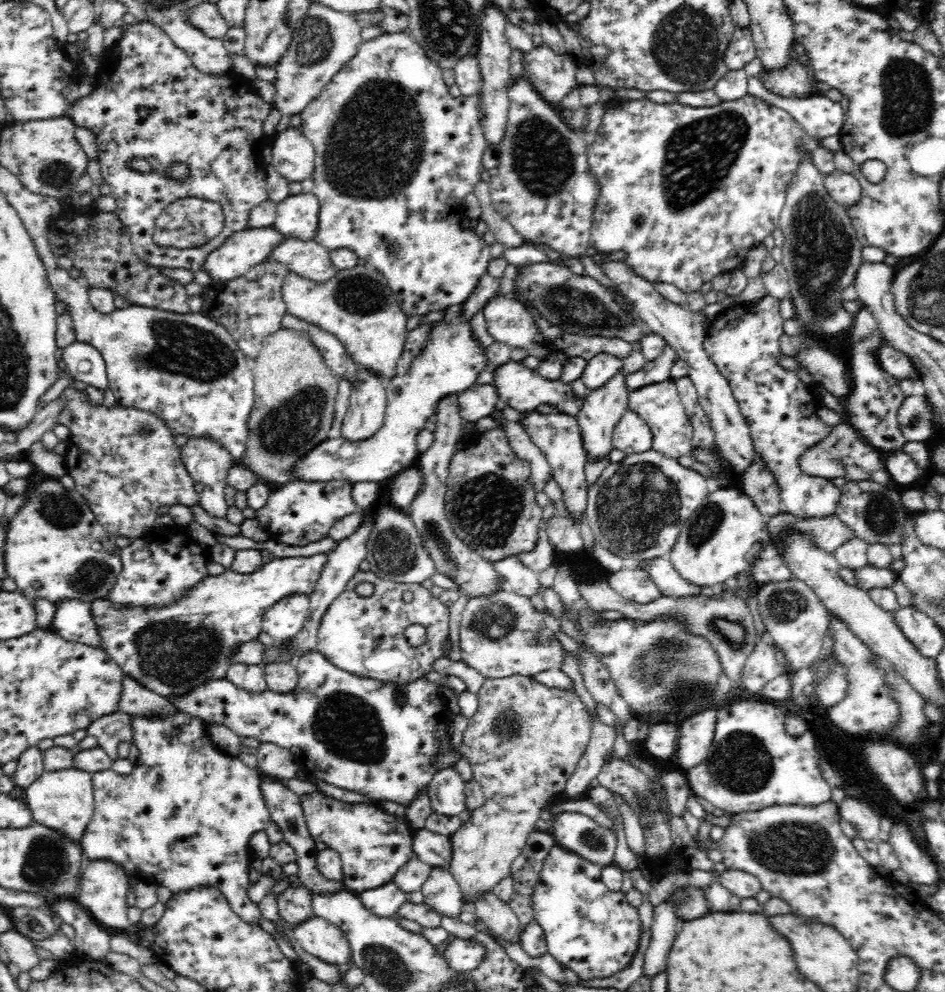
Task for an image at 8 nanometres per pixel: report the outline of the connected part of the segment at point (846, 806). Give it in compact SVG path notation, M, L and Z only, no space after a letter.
M846 797L839 806L839 814L850 822L858 837L866 842L876 841L880 833L880 817L862 801L855 797Z

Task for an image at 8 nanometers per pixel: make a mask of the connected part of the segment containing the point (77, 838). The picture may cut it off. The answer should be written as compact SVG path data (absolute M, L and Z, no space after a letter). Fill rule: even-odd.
M72 766L59 771L43 771L33 783L27 786L24 803L30 809L33 820L38 824L59 832L64 841L80 845L82 835L94 816L93 792L92 775Z

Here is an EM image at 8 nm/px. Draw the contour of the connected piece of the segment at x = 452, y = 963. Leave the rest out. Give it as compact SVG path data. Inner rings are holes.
M454 937L442 956L453 971L468 973L480 965L485 956L485 949L474 940Z

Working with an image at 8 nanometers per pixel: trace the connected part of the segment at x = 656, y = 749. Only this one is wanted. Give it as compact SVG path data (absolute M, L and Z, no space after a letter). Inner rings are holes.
M668 722L654 724L654 726L649 724L649 733L645 738L644 747L655 758L672 760L677 751L678 739L678 726Z

